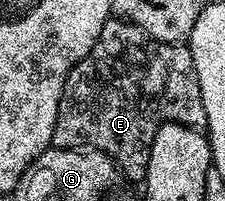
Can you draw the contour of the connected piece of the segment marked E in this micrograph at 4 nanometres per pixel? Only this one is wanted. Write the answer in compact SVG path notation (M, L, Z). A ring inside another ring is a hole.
M117 16L107 18L88 56L84 56L84 60L80 60L80 64L76 64L66 77L56 128L52 132L53 145L59 150L89 148L104 152L118 165L123 179L141 183L146 176L152 140L166 122L179 122L195 128L206 125L200 80L196 80L196 64L192 64L189 45L161 42L145 34L139 26L133 26Z

